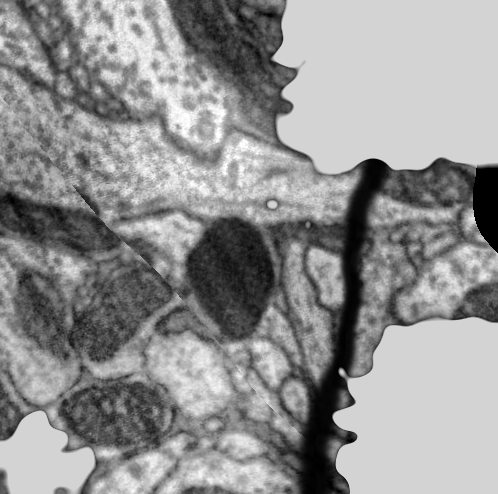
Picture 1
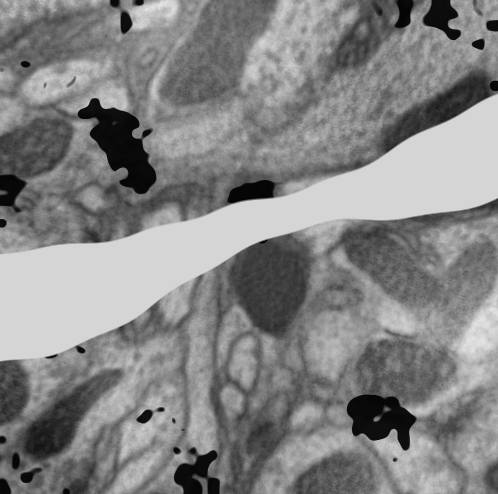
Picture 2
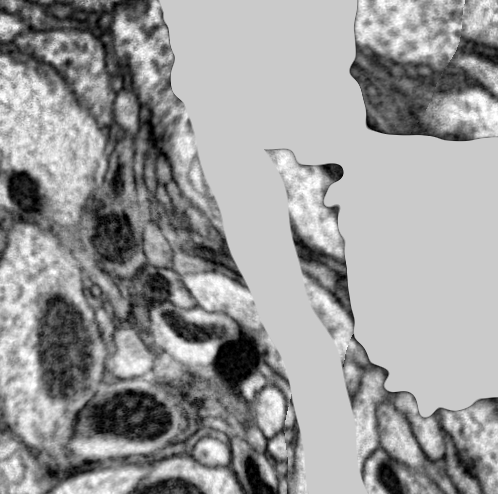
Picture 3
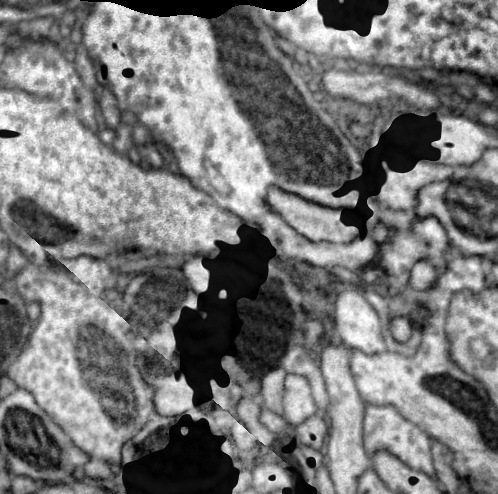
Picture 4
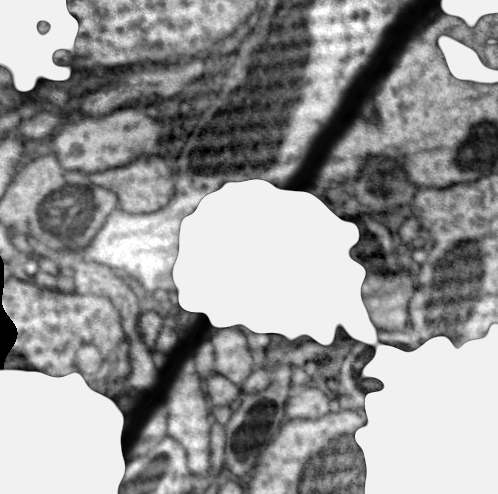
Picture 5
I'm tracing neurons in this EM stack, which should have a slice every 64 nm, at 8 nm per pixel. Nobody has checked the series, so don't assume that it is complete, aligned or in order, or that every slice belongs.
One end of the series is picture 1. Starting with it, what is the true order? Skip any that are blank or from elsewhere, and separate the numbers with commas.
1, 2, 4, 5, 3

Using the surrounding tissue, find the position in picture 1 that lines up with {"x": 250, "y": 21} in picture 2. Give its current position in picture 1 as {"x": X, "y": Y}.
{"x": 213, "y": 65}

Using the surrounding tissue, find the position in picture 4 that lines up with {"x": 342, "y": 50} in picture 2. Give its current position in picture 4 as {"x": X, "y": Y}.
{"x": 163, "y": 147}

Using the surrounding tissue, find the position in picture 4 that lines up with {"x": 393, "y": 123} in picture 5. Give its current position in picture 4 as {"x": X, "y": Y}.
{"x": 105, "y": 191}

